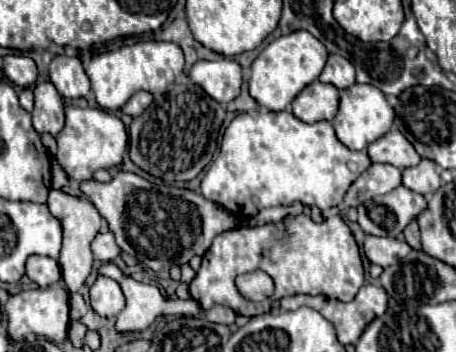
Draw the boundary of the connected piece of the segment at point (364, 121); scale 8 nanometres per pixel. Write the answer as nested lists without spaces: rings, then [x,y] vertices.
[[[355,83],[353,87],[347,87],[347,89],[341,91],[339,113],[333,119],[333,127],[335,127],[335,133],[337,133],[339,141],[345,147],[349,147],[353,151],[361,151],[369,143],[373,143],[373,139],[379,139],[381,135],[385,135],[385,131],[391,129],[393,117],[395,117],[393,107],[387,103],[383,91],[379,91],[373,85]]]

